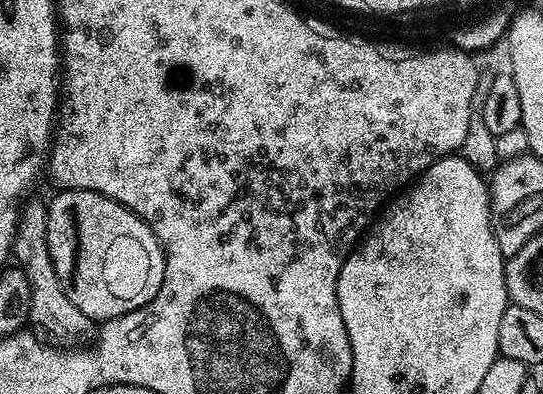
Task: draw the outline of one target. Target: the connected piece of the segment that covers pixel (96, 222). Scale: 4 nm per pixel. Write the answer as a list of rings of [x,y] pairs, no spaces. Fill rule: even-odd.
[[[65,188],[56,191],[56,193],[55,197],[50,197],[47,206],[49,254],[53,258],[53,270],[57,270],[57,274],[65,281],[66,290],[69,294],[69,298],[73,302],[73,306],[77,306],[77,310],[81,310],[81,314],[85,314],[93,322],[102,322],[129,314],[133,310],[137,310],[141,306],[145,306],[149,303],[157,294],[157,290],[161,290],[161,282],[165,278],[165,262],[167,261],[166,256],[163,255],[163,248],[159,245],[159,240],[153,234],[153,230],[149,225],[147,225],[136,212],[129,211],[121,202],[117,202],[113,198],[109,198],[100,192],[81,190],[80,188]]]

